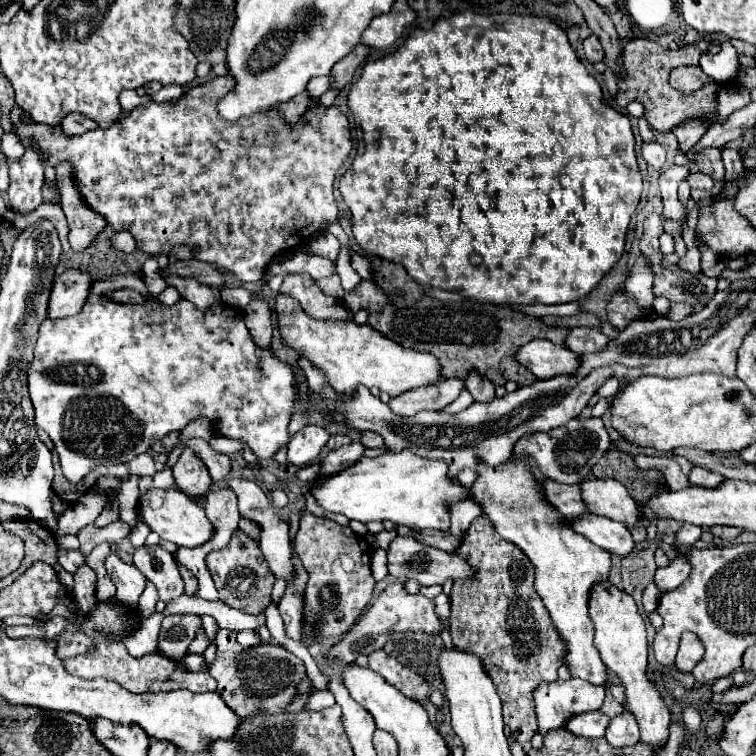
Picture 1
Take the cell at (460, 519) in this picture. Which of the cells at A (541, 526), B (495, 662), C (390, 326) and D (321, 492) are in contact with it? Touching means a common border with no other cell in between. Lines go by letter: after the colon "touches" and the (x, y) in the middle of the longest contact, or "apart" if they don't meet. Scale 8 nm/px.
A: touches (479, 505)
B: touches (471, 523)
C: apart
D: touches (449, 511)

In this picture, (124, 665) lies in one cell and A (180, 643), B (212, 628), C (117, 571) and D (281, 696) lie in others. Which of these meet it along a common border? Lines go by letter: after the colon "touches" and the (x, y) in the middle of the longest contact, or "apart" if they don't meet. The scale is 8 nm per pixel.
A: touches (169, 656)
B: apart
C: touches (124, 603)
D: touches (213, 678)

